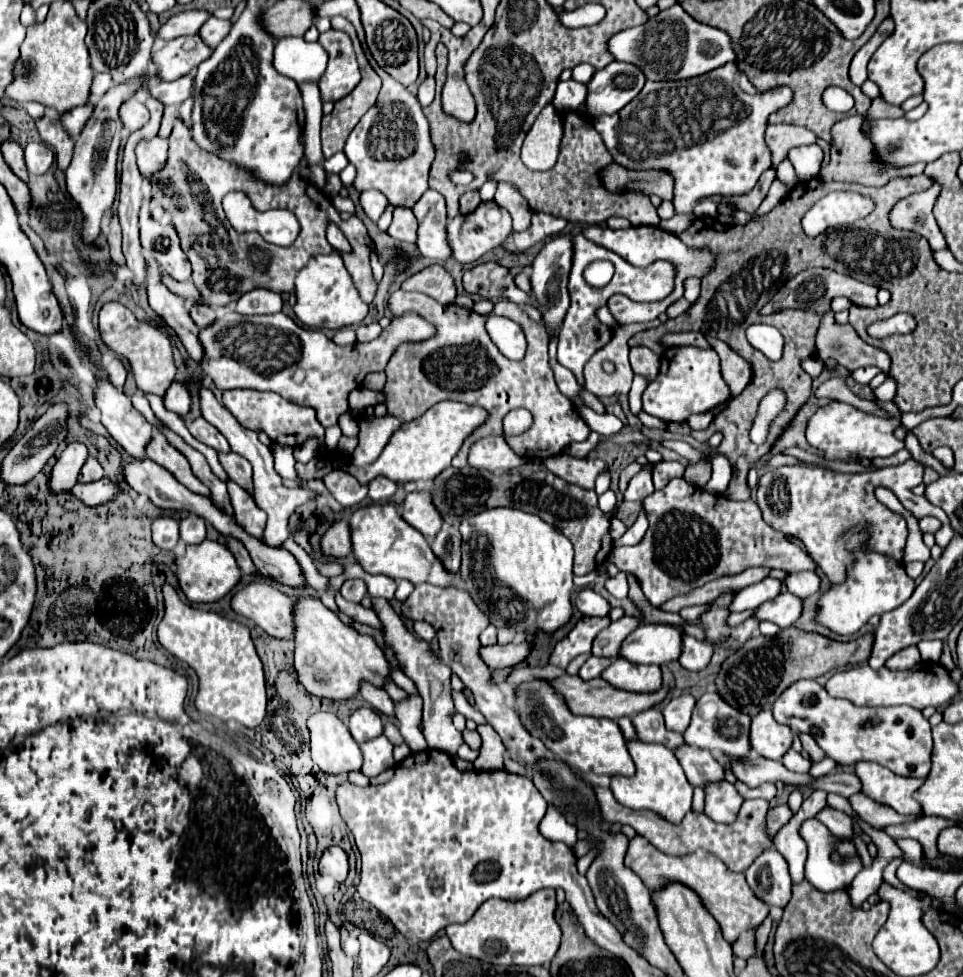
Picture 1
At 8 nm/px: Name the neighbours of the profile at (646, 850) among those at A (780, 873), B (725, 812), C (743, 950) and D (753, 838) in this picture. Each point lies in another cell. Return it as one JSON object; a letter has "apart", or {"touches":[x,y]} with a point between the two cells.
{"A":{"touches":[752,892]},"B":"apart","C":{"touches":[743,936]},"D":{"touches":[690,854]}}

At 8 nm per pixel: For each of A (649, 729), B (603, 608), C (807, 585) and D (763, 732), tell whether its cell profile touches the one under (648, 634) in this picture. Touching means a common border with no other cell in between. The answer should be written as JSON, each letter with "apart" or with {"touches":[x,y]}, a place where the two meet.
{"A":"apart","B":"apart","C":"apart","D":"apart"}

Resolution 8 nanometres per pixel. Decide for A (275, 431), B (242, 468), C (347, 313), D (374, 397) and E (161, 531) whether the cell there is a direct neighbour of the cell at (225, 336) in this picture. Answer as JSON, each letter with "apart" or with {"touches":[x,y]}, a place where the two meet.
{"A":{"touches":[281,397]},"B":"apart","C":{"touches":[309,328]},"D":{"touches":[350,394]},"E":"apart"}

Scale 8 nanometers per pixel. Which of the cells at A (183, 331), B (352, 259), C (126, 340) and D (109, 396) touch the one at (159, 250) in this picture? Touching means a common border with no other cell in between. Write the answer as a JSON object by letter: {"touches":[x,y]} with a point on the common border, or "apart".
{"A":{"touches":[156,262]},"B":{"touches":[183,250]},"C":"apart","D":"apart"}

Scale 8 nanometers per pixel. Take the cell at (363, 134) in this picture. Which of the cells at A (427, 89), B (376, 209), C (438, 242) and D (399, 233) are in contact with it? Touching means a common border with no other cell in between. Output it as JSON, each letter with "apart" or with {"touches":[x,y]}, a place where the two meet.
{"A":{"touches":[419,101]},"B":{"touches":[379,191]},"C":{"touches":[420,197]},"D":{"touches":[404,207]}}

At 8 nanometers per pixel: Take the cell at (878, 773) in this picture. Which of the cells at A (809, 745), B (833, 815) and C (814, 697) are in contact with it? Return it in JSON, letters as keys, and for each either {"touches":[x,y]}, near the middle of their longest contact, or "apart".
{"A":"apart","B":"apart","C":{"touches":[889,769]}}

